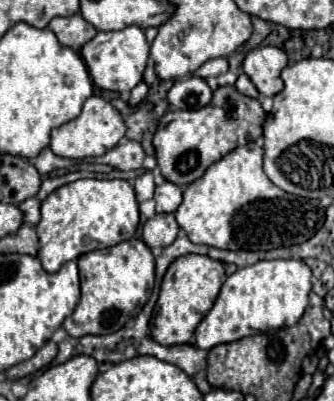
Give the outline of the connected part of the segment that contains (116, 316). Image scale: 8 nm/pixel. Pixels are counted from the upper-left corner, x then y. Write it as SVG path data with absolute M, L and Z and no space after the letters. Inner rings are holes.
M129 239L103 251L91 251L77 259L81 279L81 301L63 321L71 337L107 335L125 327L147 303L155 285L155 257L141 239Z

